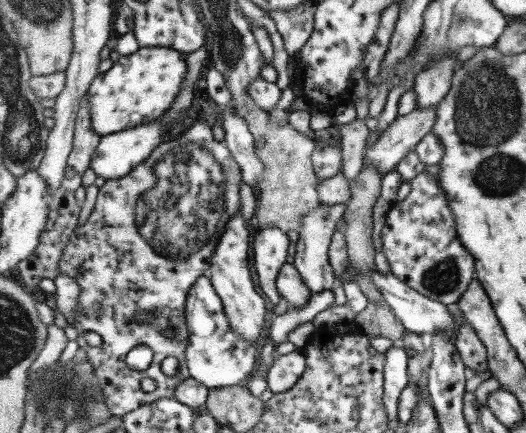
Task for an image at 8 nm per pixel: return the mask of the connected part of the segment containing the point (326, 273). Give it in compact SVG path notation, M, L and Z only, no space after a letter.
M348 203L335 206L319 205L310 210L310 213L300 218L300 233L298 233L298 241L293 246L295 268L299 269L305 284L312 290L312 294L319 294L324 290L331 290L335 287L335 283L339 281L335 274L335 269L330 261L329 251L332 243L335 228L339 224L339 220L344 218L344 214L348 209Z

